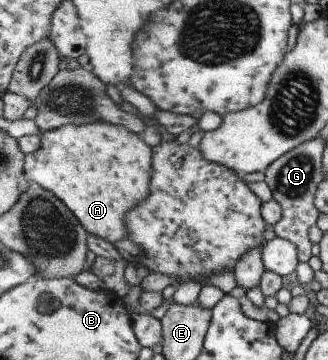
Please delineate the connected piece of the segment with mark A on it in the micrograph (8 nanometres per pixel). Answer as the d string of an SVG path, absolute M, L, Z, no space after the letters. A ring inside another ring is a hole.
M105 122L41 131L40 146L24 155L24 174L57 196L88 235L112 244L126 239L125 212L149 196L152 149L134 132Z

